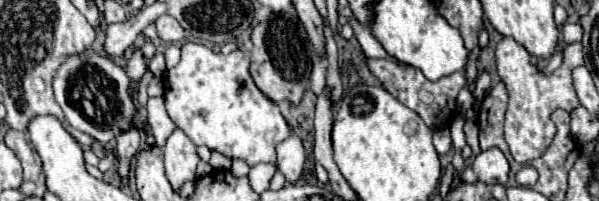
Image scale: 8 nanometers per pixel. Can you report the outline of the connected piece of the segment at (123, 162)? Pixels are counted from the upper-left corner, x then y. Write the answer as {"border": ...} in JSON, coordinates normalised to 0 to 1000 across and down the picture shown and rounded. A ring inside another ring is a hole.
{"border":[[[220,632],[214,652],[204,652],[194,682],[194,741],[197,741],[197,861],[204,881],[204,910],[214,920],[214,841],[217,841],[217,801],[220,781],[230,761],[234,741],[234,701],[237,701],[237,662],[230,632]]]}

